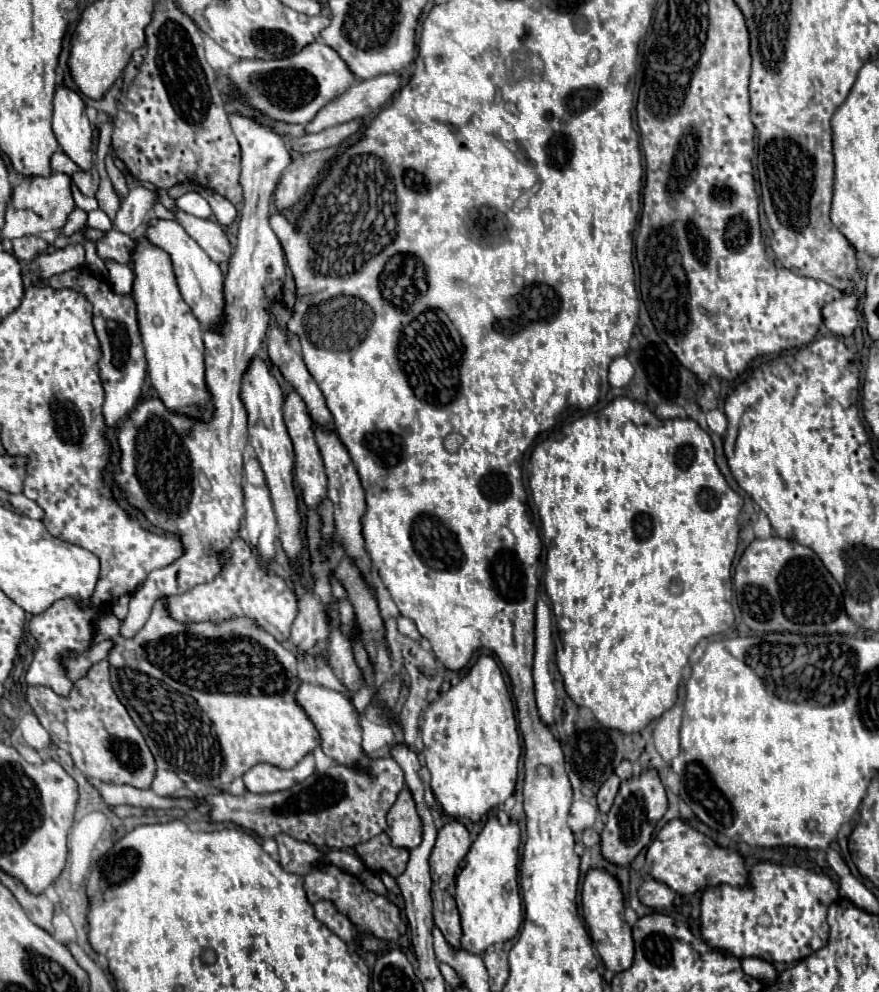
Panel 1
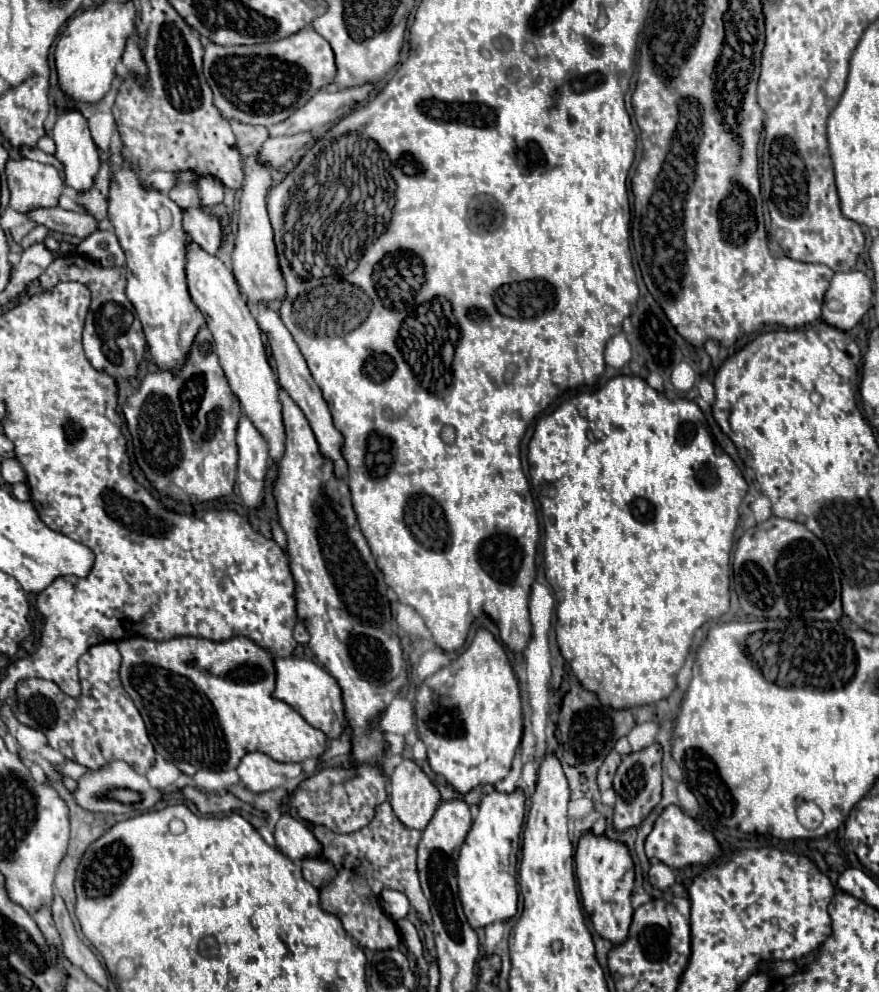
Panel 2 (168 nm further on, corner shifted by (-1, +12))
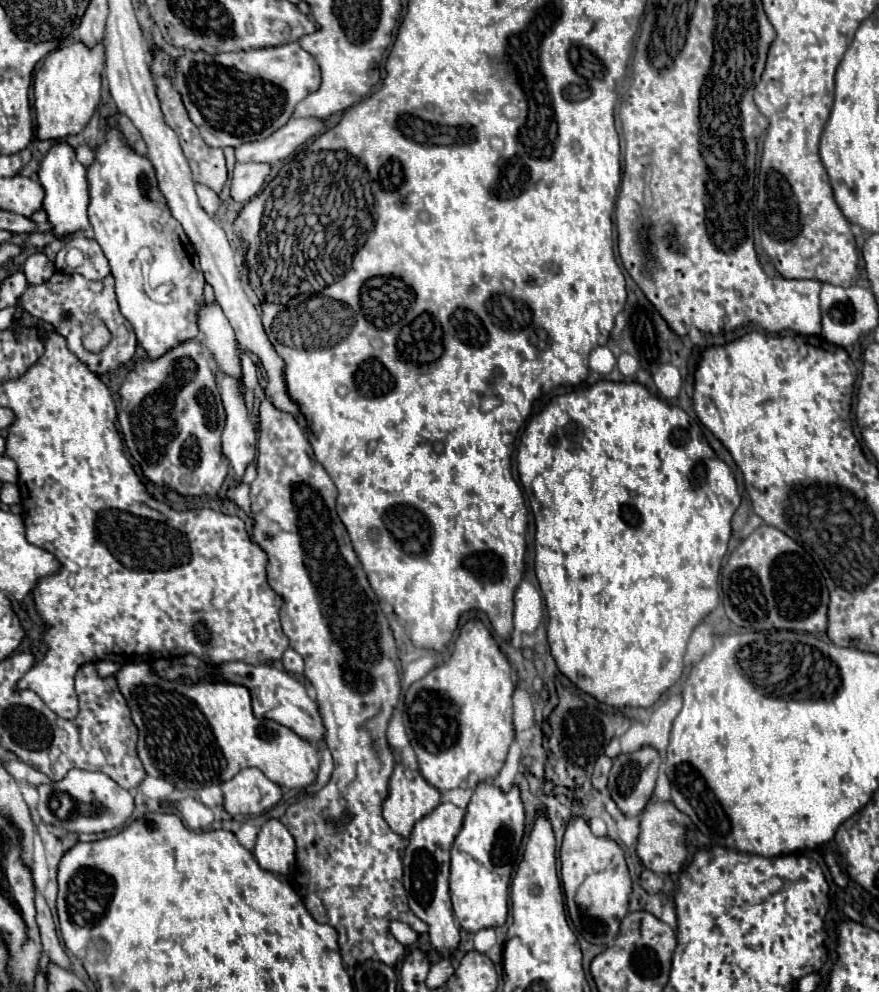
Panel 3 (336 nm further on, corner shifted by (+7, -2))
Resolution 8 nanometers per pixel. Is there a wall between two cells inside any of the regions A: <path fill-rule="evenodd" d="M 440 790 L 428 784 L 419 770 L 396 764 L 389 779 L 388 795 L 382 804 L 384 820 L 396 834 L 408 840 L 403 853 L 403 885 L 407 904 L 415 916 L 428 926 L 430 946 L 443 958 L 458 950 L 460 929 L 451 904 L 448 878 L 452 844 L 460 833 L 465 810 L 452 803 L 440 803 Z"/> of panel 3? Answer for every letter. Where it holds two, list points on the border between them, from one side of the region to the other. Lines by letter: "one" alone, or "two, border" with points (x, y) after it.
A: two, border (440, 804), (426, 813), (413, 826), (407, 838)

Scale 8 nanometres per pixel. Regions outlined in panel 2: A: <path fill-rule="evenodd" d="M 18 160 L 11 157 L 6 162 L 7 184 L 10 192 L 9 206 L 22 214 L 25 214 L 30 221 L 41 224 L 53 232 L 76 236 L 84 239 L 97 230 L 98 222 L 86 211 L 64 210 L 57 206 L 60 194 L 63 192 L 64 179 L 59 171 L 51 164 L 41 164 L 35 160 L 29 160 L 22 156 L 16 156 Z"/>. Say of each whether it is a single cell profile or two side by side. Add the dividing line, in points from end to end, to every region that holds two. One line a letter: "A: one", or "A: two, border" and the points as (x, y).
A: two, border (56, 206), (33, 207), (24, 213)

